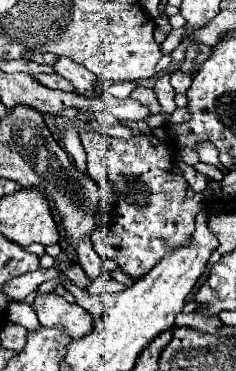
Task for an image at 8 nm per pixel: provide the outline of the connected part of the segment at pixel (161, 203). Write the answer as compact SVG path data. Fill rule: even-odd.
M123 122L125 126L133 128L137 136L133 140L119 140L119 138L101 138L99 132L81 132L81 142L87 152L87 174L91 174L99 184L103 182L103 176L113 184L117 190L117 208L115 214L111 216L113 226L101 226L93 234L93 246L101 258L113 258L119 268L129 274L131 278L141 278L153 266L161 262L161 258L181 246L187 246L191 242L191 232L195 230L195 214L203 210L205 196L195 194L191 198L185 196L187 182L183 176L177 176L171 172L175 164L175 142L169 136L165 128L149 128L145 122Z

